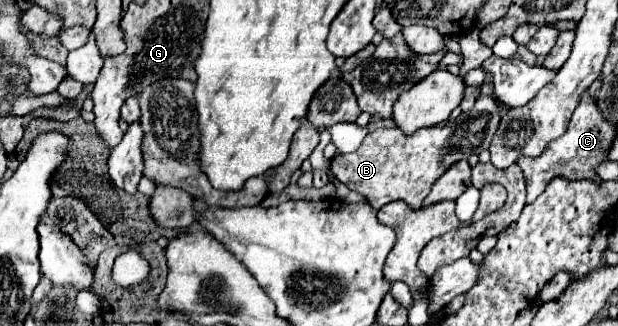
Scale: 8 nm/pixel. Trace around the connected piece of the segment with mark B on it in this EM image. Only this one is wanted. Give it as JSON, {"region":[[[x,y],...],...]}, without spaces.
{"region":[[[480,95],[474,107],[454,121],[418,129],[412,137],[406,137],[400,129],[376,129],[366,135],[354,153],[336,155],[330,165],[334,165],[332,169],[336,179],[348,189],[362,193],[376,211],[392,201],[404,201],[410,209],[420,209],[430,187],[438,177],[442,177],[442,173],[446,173],[454,163],[490,147],[498,121],[500,113],[496,101]]]}

